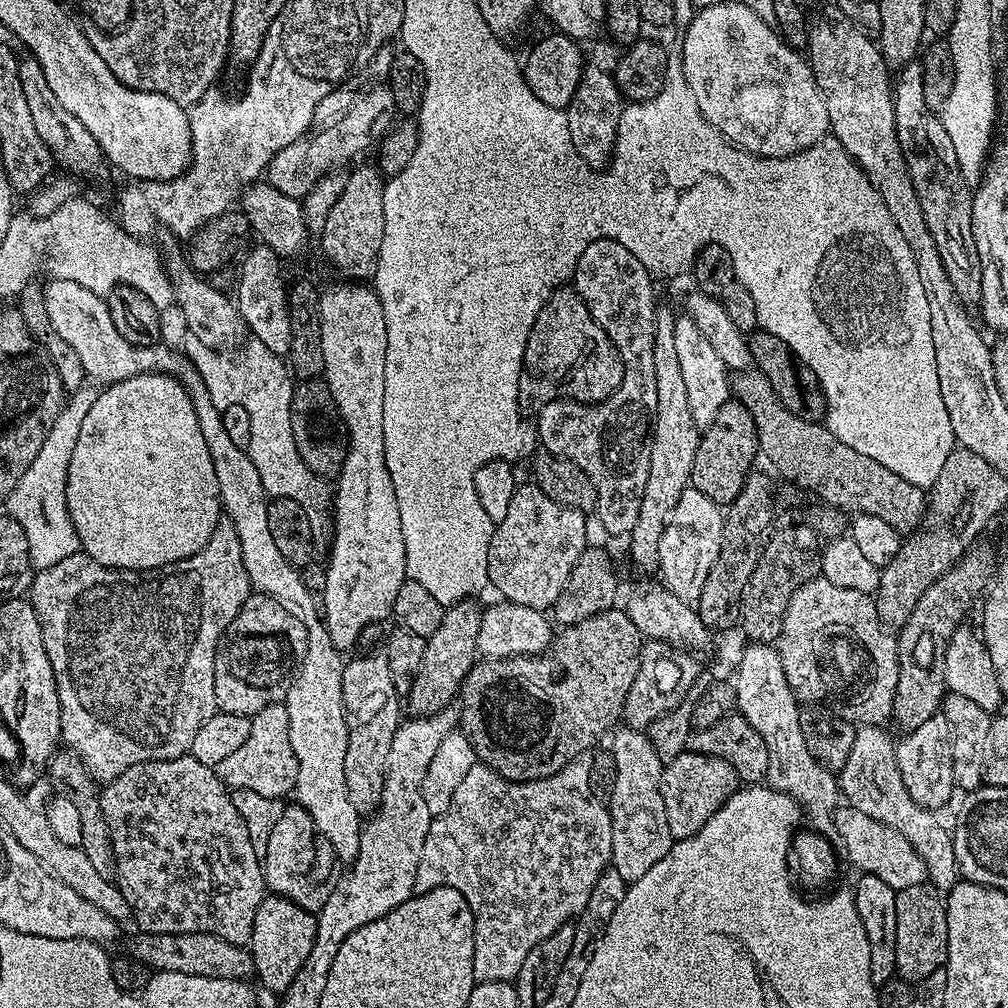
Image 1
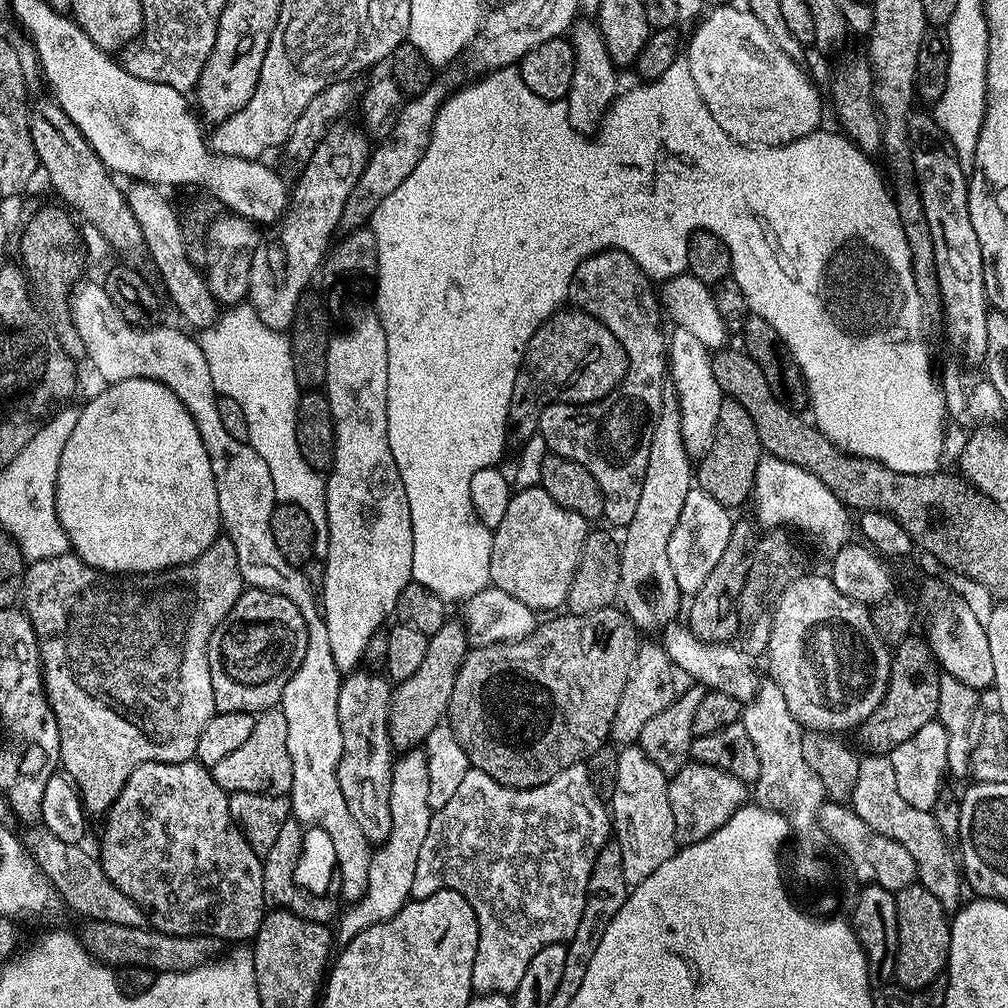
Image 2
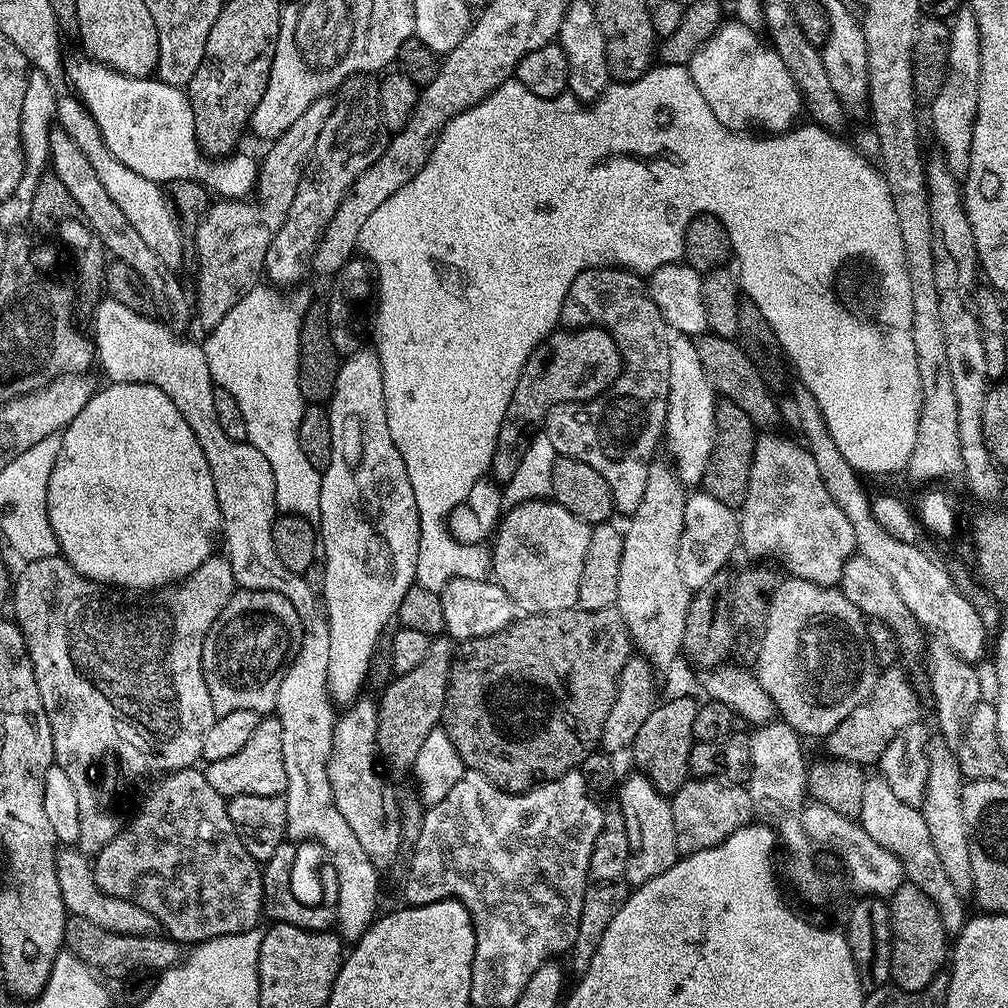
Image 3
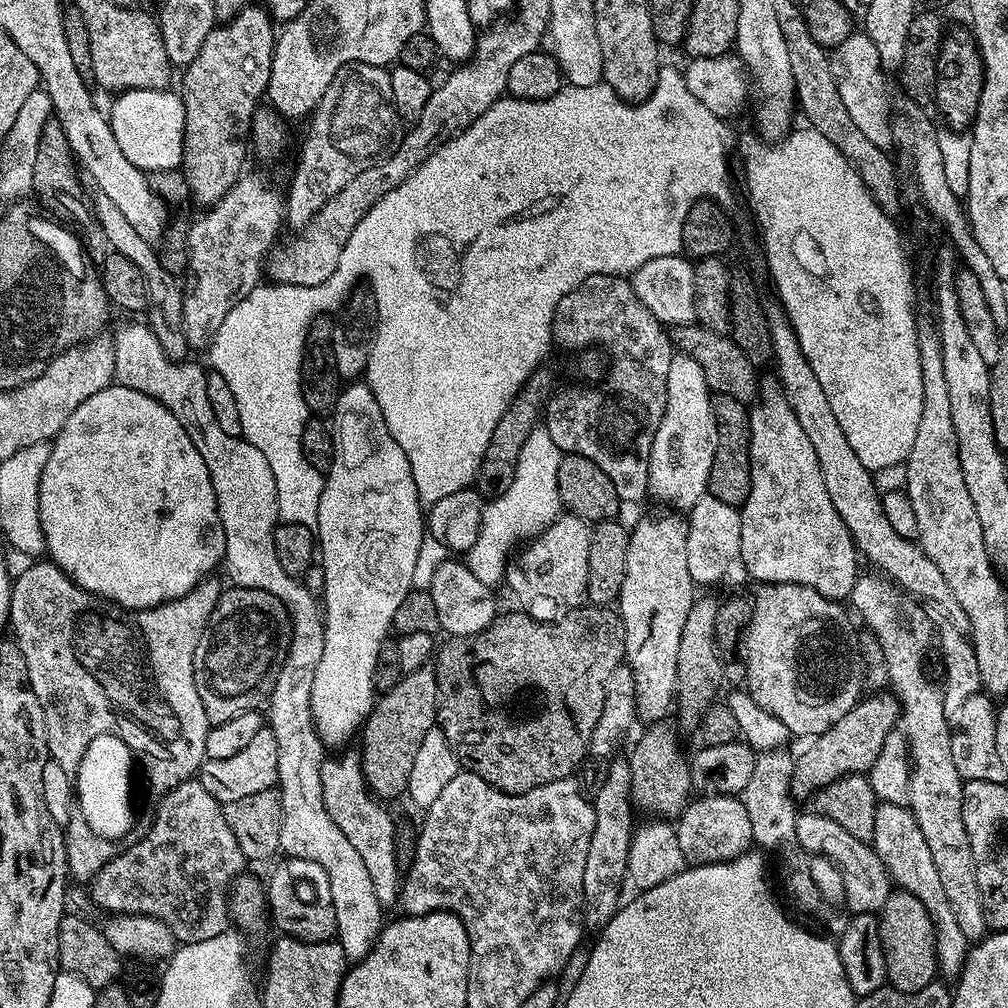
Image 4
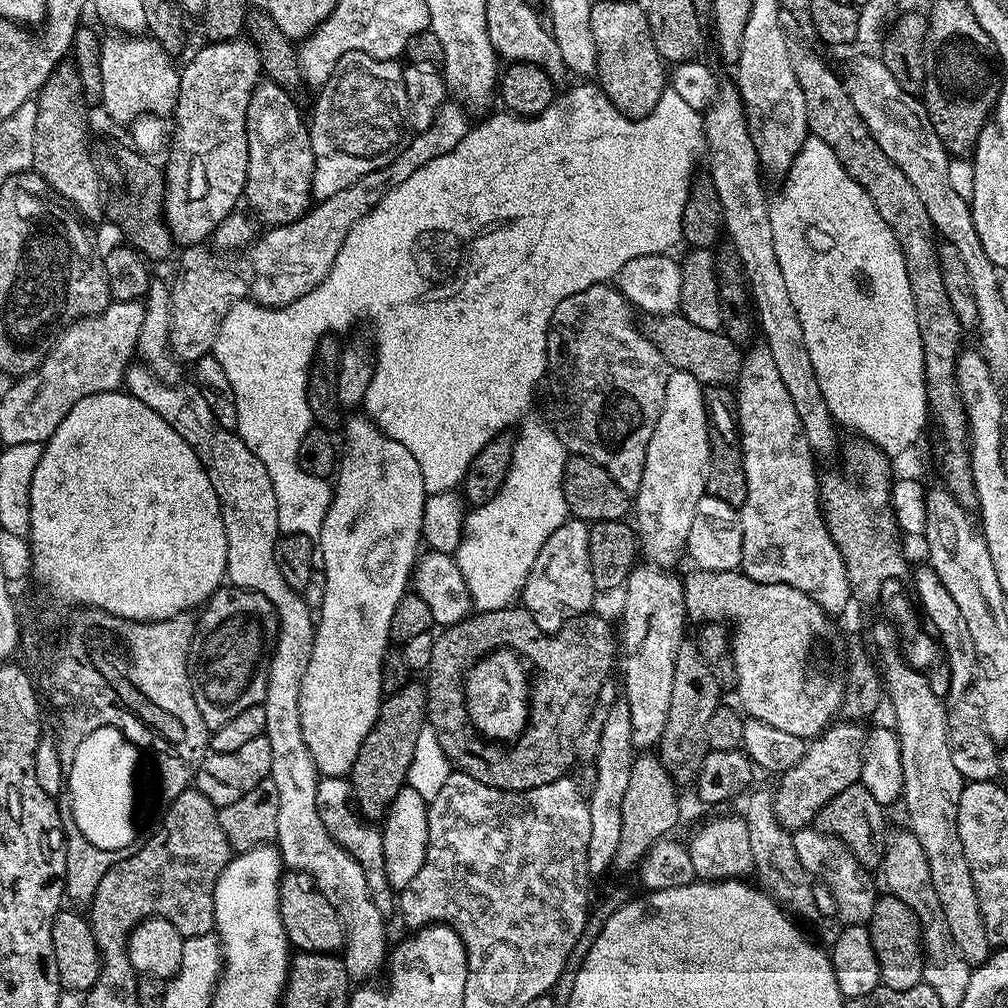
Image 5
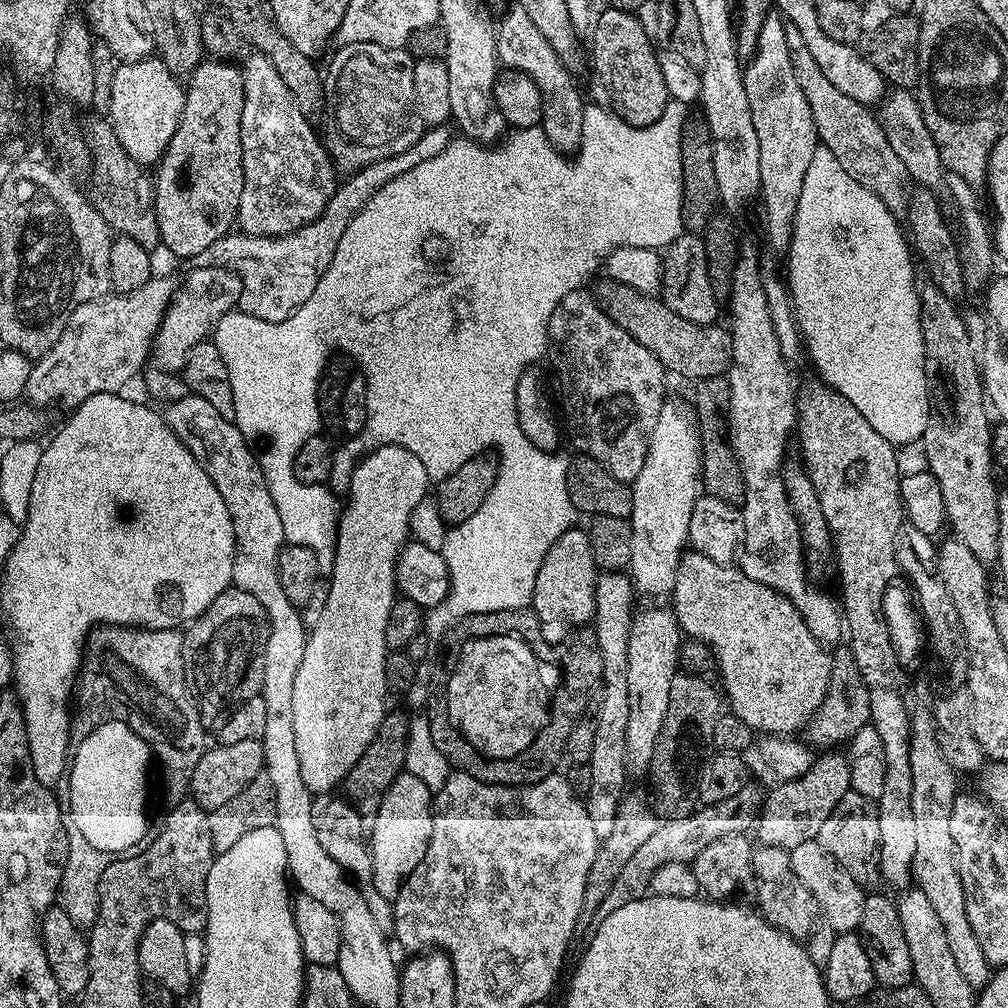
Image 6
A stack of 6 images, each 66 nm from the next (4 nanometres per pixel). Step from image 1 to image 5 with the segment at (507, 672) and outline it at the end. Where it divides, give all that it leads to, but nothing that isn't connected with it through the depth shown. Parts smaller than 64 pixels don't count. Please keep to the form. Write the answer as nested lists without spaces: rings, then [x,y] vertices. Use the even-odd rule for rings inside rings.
[[[509,606],[489,612],[477,611],[458,624],[447,625],[441,631],[444,633],[439,633],[441,643],[455,642],[440,660],[440,670],[444,674],[442,684],[448,696],[461,695],[466,673],[481,656],[509,646],[533,669],[536,667],[544,672],[540,685],[537,688],[535,685],[530,696],[530,719],[518,744],[520,753],[507,752],[504,749],[507,747],[484,739],[472,725],[464,703],[429,703],[427,727],[438,734],[438,742],[453,766],[470,774],[470,778],[486,786],[501,788],[504,792],[525,792],[534,786],[546,786],[569,775],[576,760],[578,734],[582,734],[586,722],[590,722],[590,714],[605,691],[604,683],[612,670],[614,672],[618,660],[617,633],[614,628],[612,632],[611,626],[596,615],[595,611],[590,611],[583,616],[570,618],[558,634],[549,634],[539,628],[527,608]]]

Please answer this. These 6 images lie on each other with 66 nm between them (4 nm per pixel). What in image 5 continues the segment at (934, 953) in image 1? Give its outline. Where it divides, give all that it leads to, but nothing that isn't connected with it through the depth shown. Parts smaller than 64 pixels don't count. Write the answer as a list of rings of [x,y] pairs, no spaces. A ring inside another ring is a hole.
[[[891,894],[877,895],[874,912],[866,925],[874,958],[878,958],[881,985],[890,990],[910,990],[924,979],[924,948],[920,945],[920,923],[904,902]]]

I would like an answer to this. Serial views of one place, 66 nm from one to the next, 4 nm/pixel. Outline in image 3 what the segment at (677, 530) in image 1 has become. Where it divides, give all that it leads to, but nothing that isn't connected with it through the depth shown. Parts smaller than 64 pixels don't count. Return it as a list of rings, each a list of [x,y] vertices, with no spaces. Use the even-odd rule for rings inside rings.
[[[696,491],[684,501],[684,525],[678,546],[678,570],[682,570],[682,582],[690,590],[706,587],[710,578],[725,571],[732,551],[737,551],[740,542],[740,522],[734,509],[708,492]]]

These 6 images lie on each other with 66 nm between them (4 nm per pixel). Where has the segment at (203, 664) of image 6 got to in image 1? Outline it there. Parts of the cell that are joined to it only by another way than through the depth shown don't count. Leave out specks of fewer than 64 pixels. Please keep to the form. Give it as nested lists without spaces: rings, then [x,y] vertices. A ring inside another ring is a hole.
[[[250,594],[246,602],[238,610],[234,622],[226,626],[220,635],[216,647],[216,661],[214,662],[214,698],[219,711],[251,717],[258,710],[271,704],[279,704],[288,695],[288,687],[292,684],[292,677],[301,662],[304,661],[308,635],[306,626],[294,618],[290,610],[272,596]]]

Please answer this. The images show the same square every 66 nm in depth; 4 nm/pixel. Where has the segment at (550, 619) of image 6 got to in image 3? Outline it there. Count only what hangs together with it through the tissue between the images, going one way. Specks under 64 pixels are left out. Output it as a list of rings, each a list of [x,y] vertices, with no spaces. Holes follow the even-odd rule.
[[[551,498],[515,504],[504,514],[491,541],[491,579],[502,586],[521,613],[547,614],[575,608],[592,530],[593,525]]]

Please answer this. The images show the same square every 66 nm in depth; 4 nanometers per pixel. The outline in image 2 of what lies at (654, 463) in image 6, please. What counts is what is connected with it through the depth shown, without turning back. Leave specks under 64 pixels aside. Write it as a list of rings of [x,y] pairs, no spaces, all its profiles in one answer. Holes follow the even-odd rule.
[[[673,327],[668,341],[668,359],[670,361],[670,384],[676,393],[682,418],[682,442],[686,442],[688,455],[703,458],[714,442],[714,430],[718,422],[718,410],[726,398],[714,378],[710,349],[702,346],[694,334]],[[673,384],[673,385],[672,385]]]

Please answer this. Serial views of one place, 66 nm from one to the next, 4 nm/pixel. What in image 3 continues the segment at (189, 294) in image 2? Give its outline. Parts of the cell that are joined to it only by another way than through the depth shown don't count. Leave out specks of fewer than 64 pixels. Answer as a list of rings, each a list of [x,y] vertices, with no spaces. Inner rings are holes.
[[[57,95],[56,117],[59,127],[64,128],[70,138],[78,144],[78,148],[94,166],[99,180],[101,180],[106,191],[114,198],[115,205],[126,214],[131,225],[138,230],[139,235],[150,246],[154,253],[158,254],[162,262],[173,270],[180,270],[184,264],[185,237],[180,231],[176,210],[172,206],[169,193],[159,184],[155,184],[150,178],[142,178],[142,174],[134,174],[106,146],[94,118],[88,113],[88,109],[80,103],[75,95]]]

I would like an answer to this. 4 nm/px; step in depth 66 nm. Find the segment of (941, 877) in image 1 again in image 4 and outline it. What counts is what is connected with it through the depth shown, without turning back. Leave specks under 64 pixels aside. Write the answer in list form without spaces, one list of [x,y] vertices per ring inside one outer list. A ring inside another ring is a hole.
[[[877,803],[874,814],[874,832],[870,839],[873,850],[882,858],[888,875],[897,889],[914,894],[922,906],[926,906],[926,914],[930,914],[930,922],[934,926],[934,942],[936,943],[936,971],[941,977],[959,977],[964,968],[964,959],[968,956],[970,942],[958,927],[950,898],[946,898],[946,890],[938,875],[938,866],[934,866],[934,858],[930,855],[930,846],[926,846],[926,838],[922,830],[918,830],[918,822],[914,818],[911,807],[903,804]]]

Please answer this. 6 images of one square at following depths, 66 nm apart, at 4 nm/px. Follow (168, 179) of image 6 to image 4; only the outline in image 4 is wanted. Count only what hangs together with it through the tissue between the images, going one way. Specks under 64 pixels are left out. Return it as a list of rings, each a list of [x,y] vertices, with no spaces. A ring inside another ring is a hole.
[[[249,6],[233,20],[217,23],[206,34],[198,58],[184,69],[184,85],[178,88],[178,95],[184,104],[184,162],[182,171],[193,201],[211,206],[218,203],[231,190],[241,176],[245,175],[244,163],[250,156],[252,115],[265,99],[270,74],[272,73],[272,52],[276,49],[277,29],[267,8]]]

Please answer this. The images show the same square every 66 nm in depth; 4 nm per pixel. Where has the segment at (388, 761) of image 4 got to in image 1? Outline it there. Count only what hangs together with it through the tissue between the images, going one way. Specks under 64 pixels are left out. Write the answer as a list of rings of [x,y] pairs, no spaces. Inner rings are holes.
[[[475,599],[459,600],[449,604],[442,614],[438,630],[426,638],[422,664],[413,685],[406,695],[406,708],[413,717],[433,716],[435,712],[449,707],[459,697],[460,687],[478,662],[478,634],[482,626],[482,608]]]

